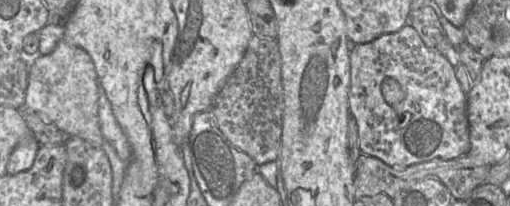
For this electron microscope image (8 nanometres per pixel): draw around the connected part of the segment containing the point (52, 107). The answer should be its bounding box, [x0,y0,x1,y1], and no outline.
[24,39,106,148]

